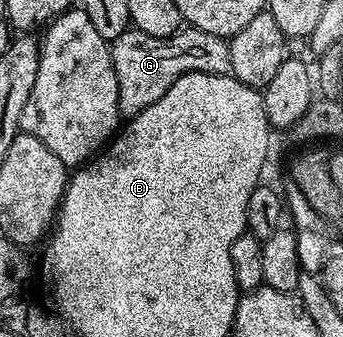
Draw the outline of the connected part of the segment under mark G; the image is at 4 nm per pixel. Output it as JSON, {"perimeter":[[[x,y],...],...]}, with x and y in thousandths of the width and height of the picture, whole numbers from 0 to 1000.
{"perimeter":[[[379,80],[321,125],[321,160],[350,258],[350,329],[367,353],[455,306],[539,217],[671,217],[668,119],[563,80],[534,80],[499,110],[420,104],[420,92]]]}

